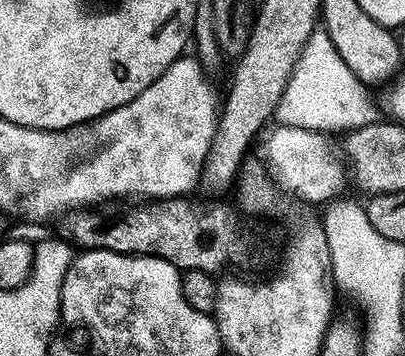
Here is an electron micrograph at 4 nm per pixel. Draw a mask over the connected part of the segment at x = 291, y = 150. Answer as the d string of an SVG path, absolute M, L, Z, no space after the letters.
M275 127L267 129L268 137L264 140L264 160L268 163L271 179L285 193L301 196L312 204L323 205L336 200L343 193L340 191L344 188L344 176L346 180L346 162L341 151L328 141L331 139L311 128Z

